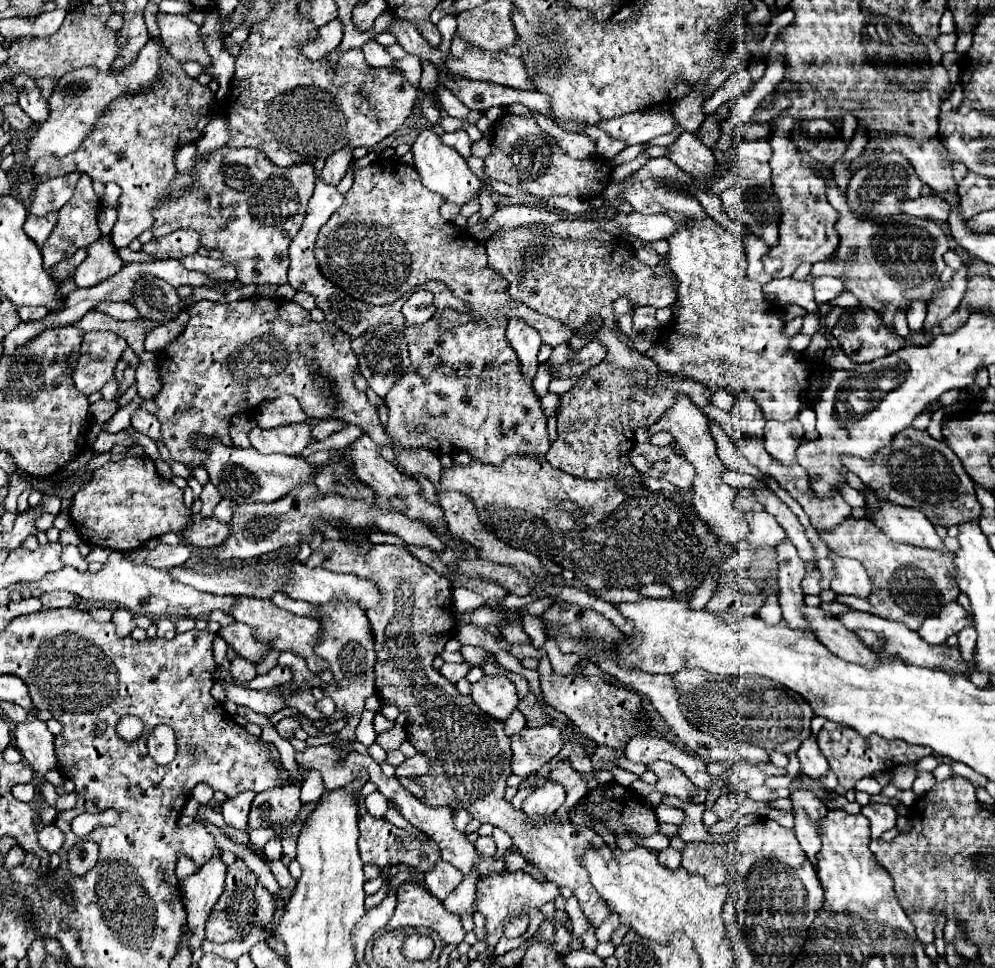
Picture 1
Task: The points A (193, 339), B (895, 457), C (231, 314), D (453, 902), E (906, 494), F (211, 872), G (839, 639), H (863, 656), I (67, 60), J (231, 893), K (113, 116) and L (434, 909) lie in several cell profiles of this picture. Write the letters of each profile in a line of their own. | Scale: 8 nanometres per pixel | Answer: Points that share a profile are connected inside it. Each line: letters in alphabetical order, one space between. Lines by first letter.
A C
B E
D
F
G H
I
J
K
L

